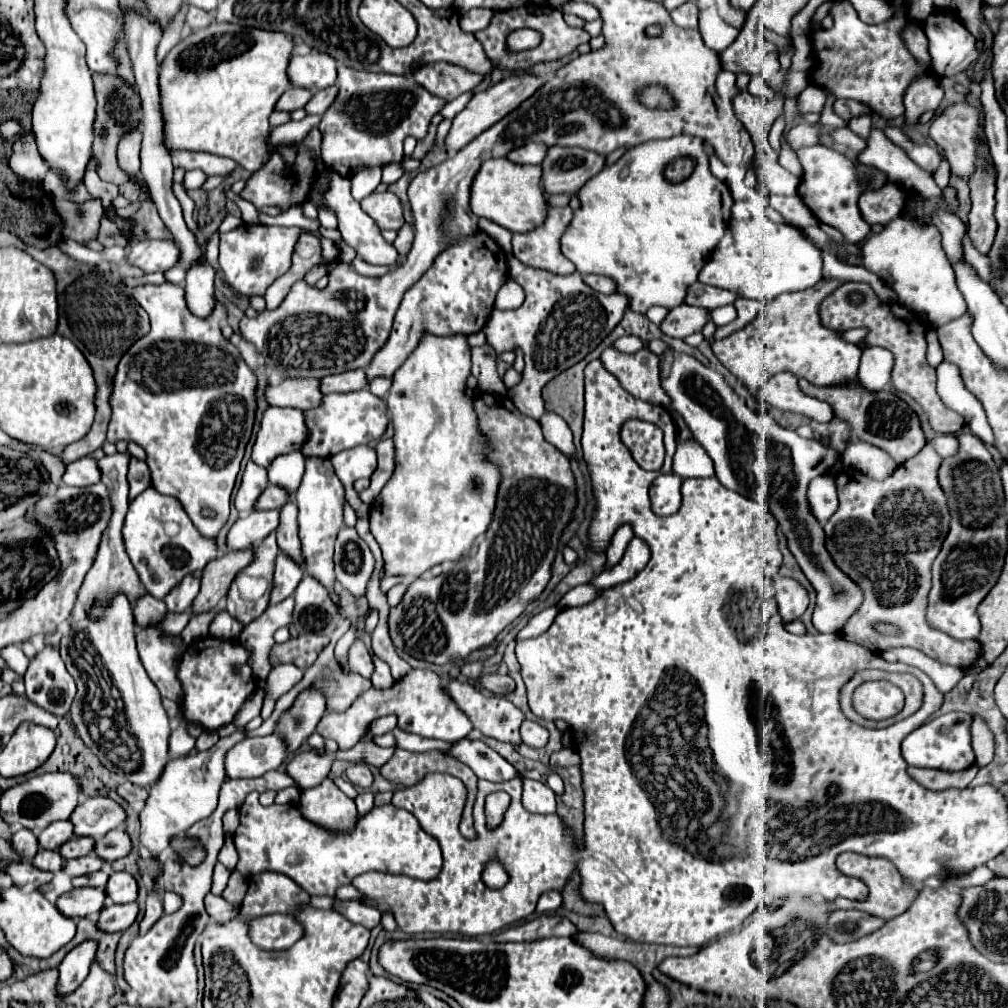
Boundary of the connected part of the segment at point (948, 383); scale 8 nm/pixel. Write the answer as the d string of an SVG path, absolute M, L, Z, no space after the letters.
M941 363L937 367L937 395L941 397L943 405L965 419L965 425L985 443L993 445L993 433L987 423L985 411L979 401L969 395L961 383L959 371L951 363Z

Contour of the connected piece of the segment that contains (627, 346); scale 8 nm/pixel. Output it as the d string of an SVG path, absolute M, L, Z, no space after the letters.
M627 335L627 337L617 339L617 341L613 343L613 347L615 347L617 351L621 351L621 353L635 353L635 351L639 351L639 349L643 347L643 343L641 343L639 337Z

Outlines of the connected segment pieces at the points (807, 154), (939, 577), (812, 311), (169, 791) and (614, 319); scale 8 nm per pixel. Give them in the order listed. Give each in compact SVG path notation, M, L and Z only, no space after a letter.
M813 145L813 147L803 147L797 151L797 157L803 165L803 177L801 177L801 185L799 185L799 197L801 201L809 207L809 211L825 225L831 225L835 229L839 229L845 239L853 245L865 241L865 237L869 235L869 225L861 219L859 207L857 207L857 199L865 189L879 189L887 177L883 171L879 171L879 177L873 175L873 181L869 185L861 183L855 177L855 169L851 165L851 161L829 149L823 145Z
M971 433L957 435L957 441L959 441L959 451L953 457L943 459L943 463L939 467L939 487L943 489L943 493L947 497L951 523L949 523L949 533L943 541L941 553L937 555L937 559L931 567L933 587L929 591L927 623L933 629L939 629L953 639L965 641L965 639L977 639L979 637L981 625L979 625L979 617L977 617L975 609L1001 575L1005 553L1007 553L1007 519L1005 519L1005 509L1003 509L1005 497L1003 497L1001 475L999 475L999 469L989 455L989 451Z
M821 279L815 287L805 289L803 293L783 293L783 297L775 297L775 301L763 307L763 315L759 315L753 323L721 341L715 341L715 357L749 393L755 393L755 389L763 387L771 375L783 369L795 373L799 379L807 379L817 387L855 385L859 379L861 349L855 343L841 341L835 331L825 329L819 323L819 303L839 283L843 281Z
M237 729L235 733L221 737L211 749L171 759L165 765L163 777L157 781L157 785L151 787L149 799L139 817L141 819L139 839L141 839L141 845L151 851L151 855L159 857L161 851L169 847L169 839L173 835L187 831L193 823L207 819L217 809L219 789L225 781L223 753L227 753L227 749L231 749L235 743L243 741L247 737L245 733L247 733L245 729Z
M507 259L507 265L511 269L511 279L525 291L525 303L515 311L493 311L483 327L483 333L497 353L515 349L523 351L523 379L507 395L515 401L515 407L521 413L531 419L539 419L545 413L541 399L543 385L561 371L579 363L619 325L629 309L629 297L623 293L603 295L593 291L577 271L571 275L557 275L545 269L529 267L519 259Z

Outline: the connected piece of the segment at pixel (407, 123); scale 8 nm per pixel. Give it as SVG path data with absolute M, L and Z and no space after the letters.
M345 65L337 73L339 93L323 113L319 131L323 133L325 167L343 177L353 177L365 167L399 163L403 159L403 139L409 135L415 139L425 137L431 117L445 105L443 99L427 93L415 77L355 71Z

